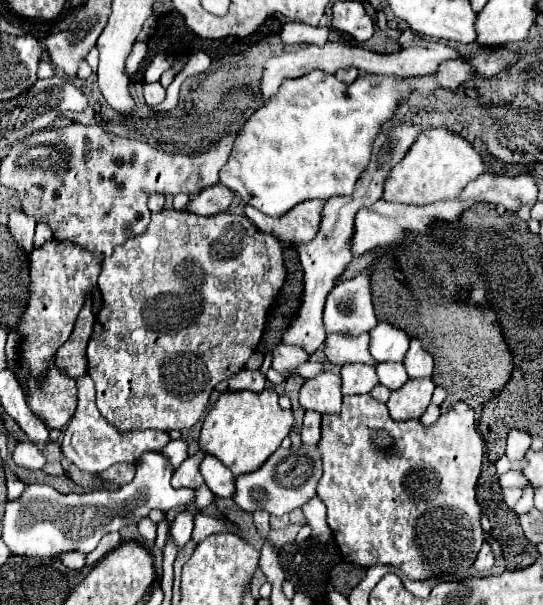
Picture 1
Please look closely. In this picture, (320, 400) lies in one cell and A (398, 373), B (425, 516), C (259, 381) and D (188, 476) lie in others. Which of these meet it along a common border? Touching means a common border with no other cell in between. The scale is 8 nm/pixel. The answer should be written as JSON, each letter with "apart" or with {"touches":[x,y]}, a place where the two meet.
{"A":"apart","B":{"touches":[336,413]},"C":"apart","D":"apart"}

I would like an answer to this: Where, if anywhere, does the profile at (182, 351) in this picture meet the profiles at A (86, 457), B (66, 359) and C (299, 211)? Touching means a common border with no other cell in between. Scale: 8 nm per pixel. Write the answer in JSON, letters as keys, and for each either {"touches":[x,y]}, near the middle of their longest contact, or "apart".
{"A":{"touches":[109,420]},"B":{"touches":[87,345]},"C":{"touches":[262,231]}}

